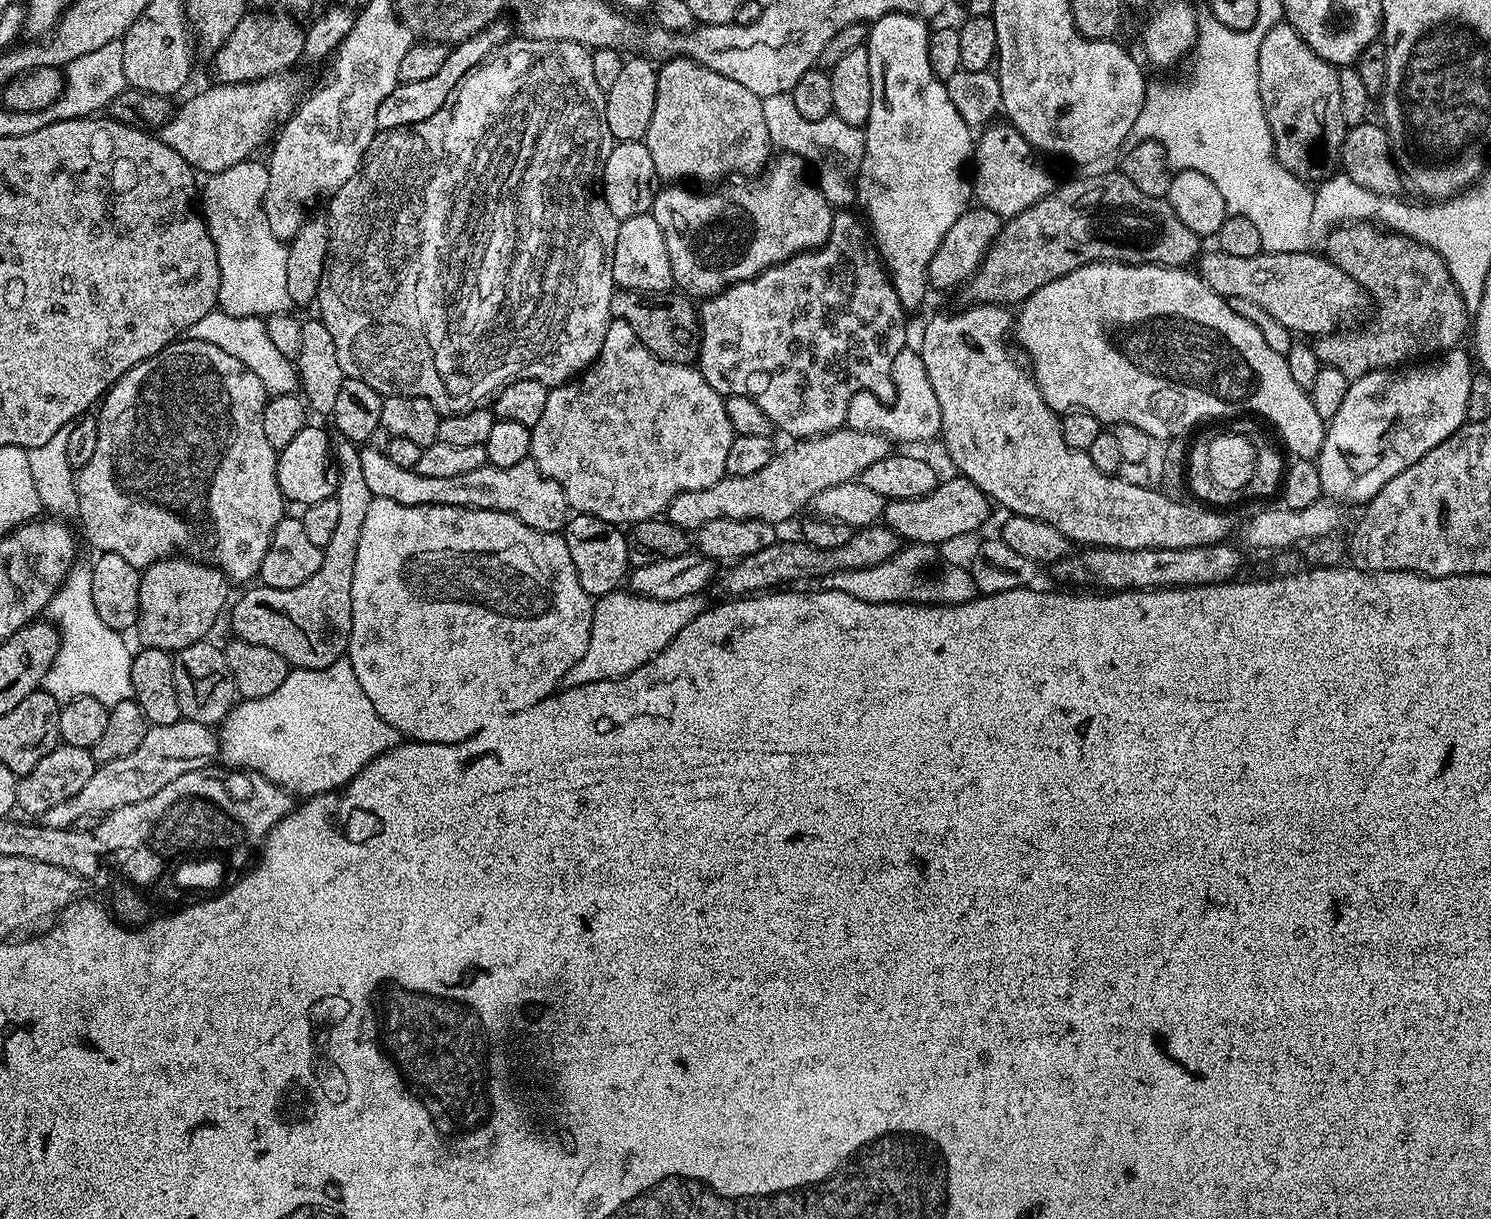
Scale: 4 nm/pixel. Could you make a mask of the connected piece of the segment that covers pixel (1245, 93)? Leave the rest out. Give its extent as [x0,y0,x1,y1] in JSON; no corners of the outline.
[1132,14,1314,252]

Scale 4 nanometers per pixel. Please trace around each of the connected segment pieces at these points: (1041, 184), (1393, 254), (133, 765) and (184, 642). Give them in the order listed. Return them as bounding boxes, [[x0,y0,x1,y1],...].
[[974,122,1054,218],[1314,222,1470,378],[42,718,219,828],[134,556,230,654]]

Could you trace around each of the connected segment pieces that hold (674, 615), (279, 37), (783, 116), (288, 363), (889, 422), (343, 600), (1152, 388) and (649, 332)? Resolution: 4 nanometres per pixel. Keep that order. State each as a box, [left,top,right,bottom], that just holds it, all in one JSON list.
[[564,590,706,688],[211,10,305,84],[762,92,865,208],[186,310,298,397],[847,346,940,443],[231,431,373,669],[1014,264,1326,460],[610,288,700,364]]

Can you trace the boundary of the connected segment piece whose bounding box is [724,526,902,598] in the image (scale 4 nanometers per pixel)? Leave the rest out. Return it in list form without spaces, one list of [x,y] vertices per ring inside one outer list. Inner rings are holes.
[[[873,526],[853,531],[852,537],[842,546],[833,549],[818,549],[814,545],[796,540],[775,542],[765,549],[758,550],[749,556],[741,556],[731,565],[733,567],[724,576],[724,588],[732,598],[747,598],[753,594],[764,594],[781,586],[792,586],[795,580],[819,581],[821,576],[831,572],[845,572],[878,566],[892,559],[902,547],[899,536],[894,535],[889,528]]]

